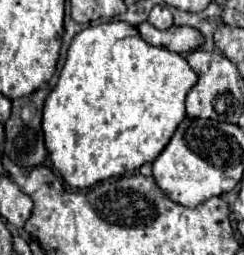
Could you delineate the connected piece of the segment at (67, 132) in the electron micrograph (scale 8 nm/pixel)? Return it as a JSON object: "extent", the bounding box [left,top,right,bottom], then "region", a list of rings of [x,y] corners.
{"extent":[42,21,196,189],"region":[[[110,21],[82,29],[72,39],[58,85],[44,103],[42,129],[52,165],[68,185],[88,189],[98,181],[134,173],[144,163],[152,163],[174,135],[178,123],[186,117],[184,99],[196,81],[194,69],[180,53],[146,43],[140,31],[126,21]]]}

